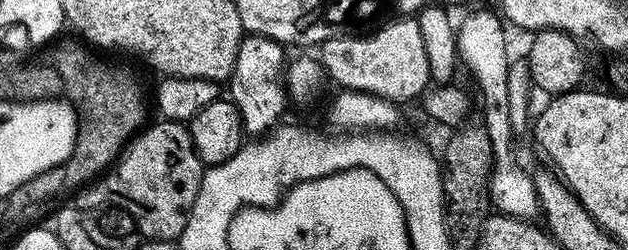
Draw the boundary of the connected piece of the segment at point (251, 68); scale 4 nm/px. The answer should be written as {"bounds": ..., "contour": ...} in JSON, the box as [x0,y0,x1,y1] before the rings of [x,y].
{"bounds":[230,34,286,135],"contour":[[[248,34],[240,39],[238,56],[230,79],[230,101],[238,108],[245,135],[267,135],[281,121],[279,118],[283,116],[284,104],[286,105],[284,53],[284,43],[275,42],[261,34]]]}

